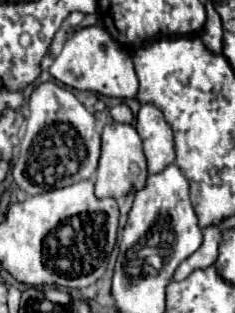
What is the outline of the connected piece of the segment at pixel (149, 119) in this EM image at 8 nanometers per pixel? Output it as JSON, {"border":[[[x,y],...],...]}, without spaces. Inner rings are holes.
{"border":[[[143,104],[137,114],[135,128],[143,140],[149,174],[163,172],[163,168],[167,168],[175,160],[175,146],[173,132],[163,120],[161,110],[157,110],[153,104]]]}

